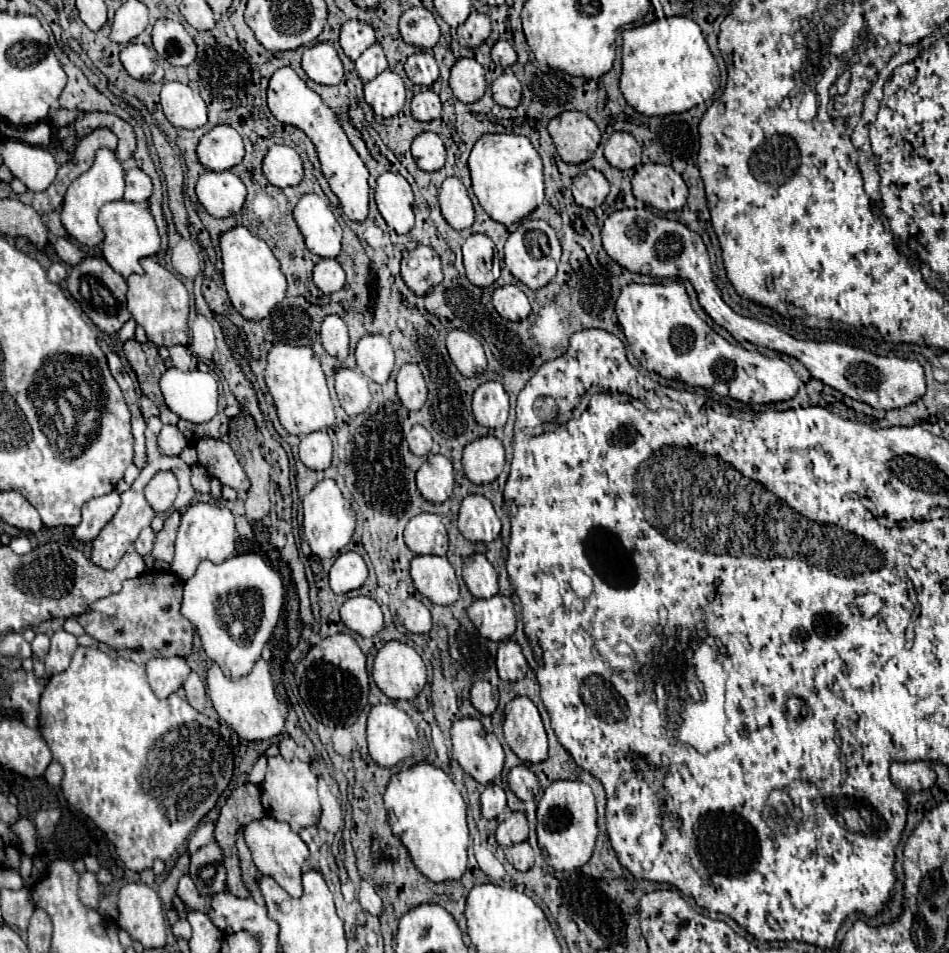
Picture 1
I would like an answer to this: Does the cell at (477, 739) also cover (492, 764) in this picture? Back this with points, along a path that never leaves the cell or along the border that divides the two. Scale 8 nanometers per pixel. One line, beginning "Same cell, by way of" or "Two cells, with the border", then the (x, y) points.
Same cell, by way of (480, 753)

